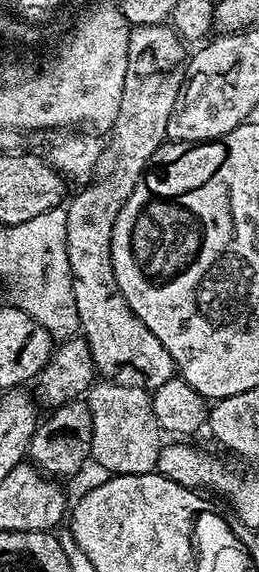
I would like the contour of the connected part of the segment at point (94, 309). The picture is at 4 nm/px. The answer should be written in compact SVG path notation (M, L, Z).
M169 23L139 24L130 28L128 50L126 51L126 69L124 70L124 86L120 94L120 110L114 119L112 135L114 141L110 148L115 152L114 165L107 170L106 176L99 180L91 179L87 188L69 197L65 205L67 214L67 254L68 265L71 267L72 290L75 294L75 306L78 311L78 328L92 350L92 358L97 375L102 378L122 378L126 368L134 376L139 376L147 389L153 390L164 386L169 380L175 379L176 369L172 354L164 350L164 342L140 322L140 318L128 306L120 286L116 282L116 274L112 270L112 226L116 226L116 214L124 210L124 202L128 202L128 194L136 190L136 186L146 175L154 156L161 144L167 143L166 131L168 118L172 114L172 106L176 106L182 94L182 86L188 71L187 45L181 36L174 31Z

